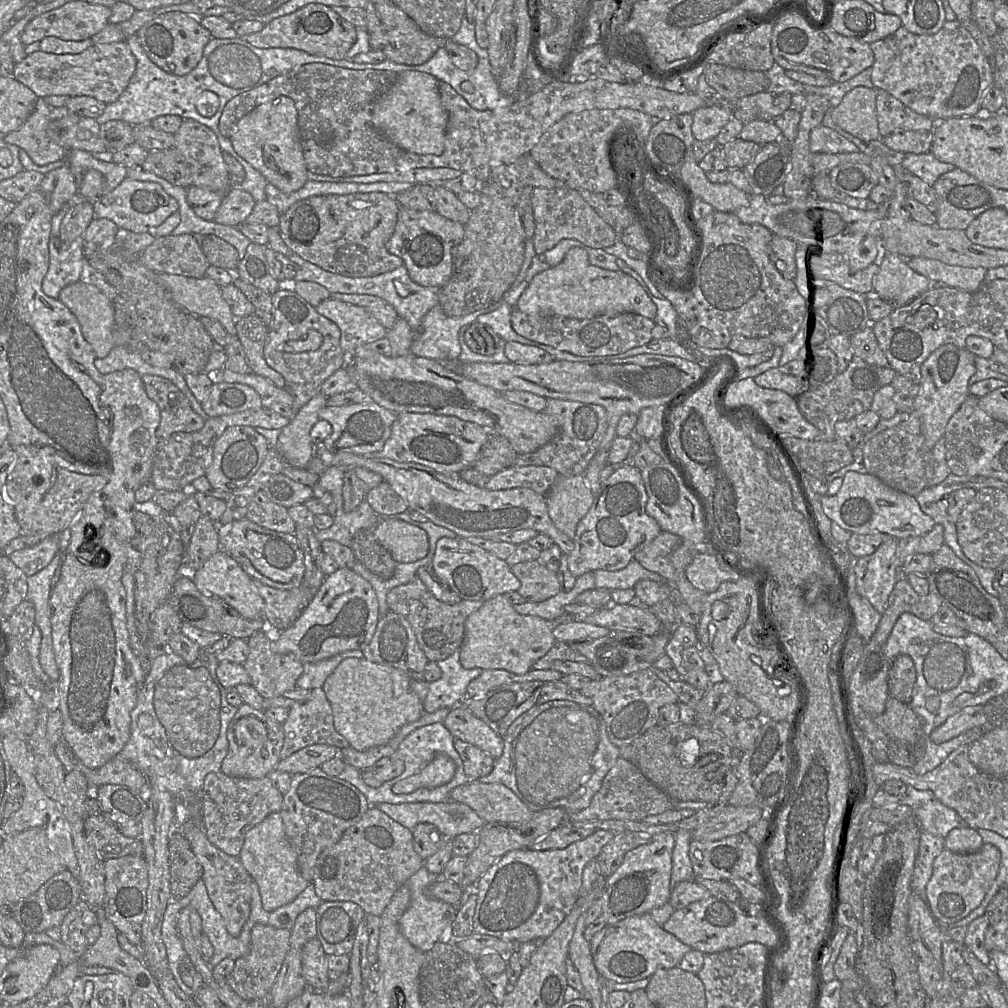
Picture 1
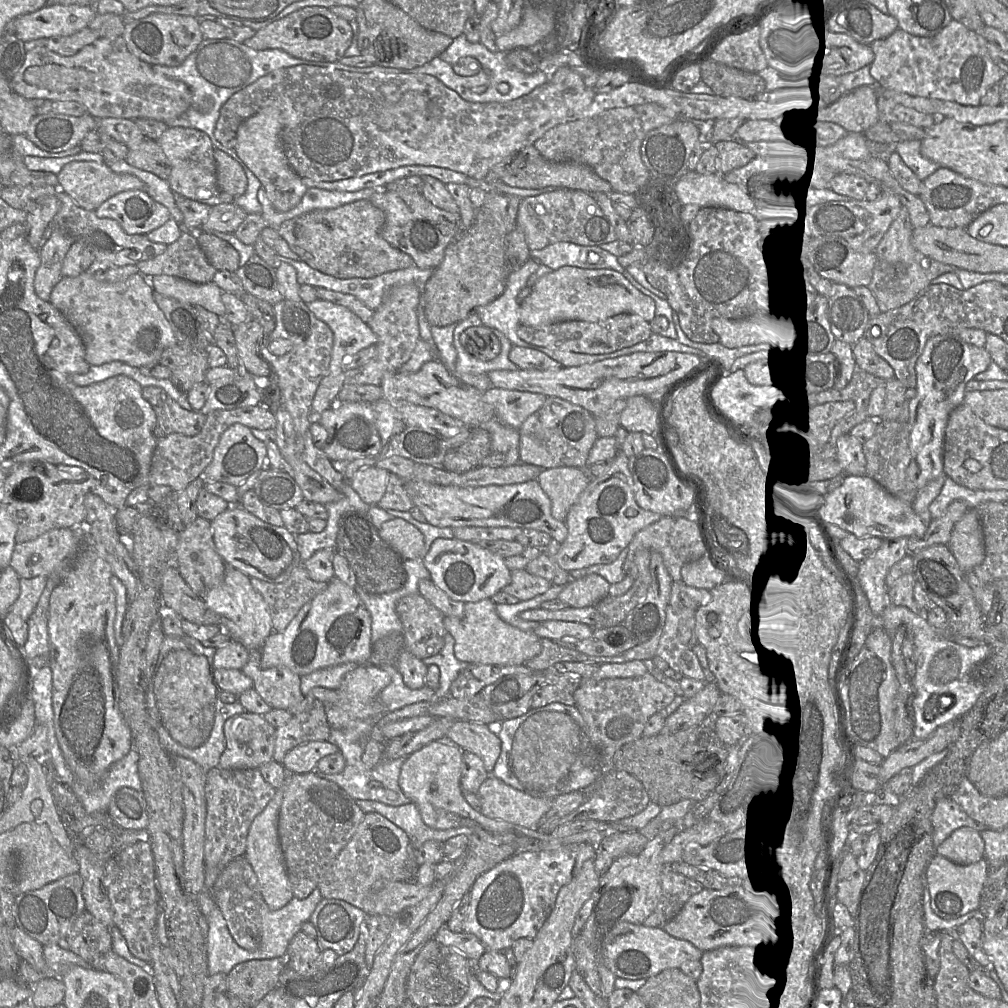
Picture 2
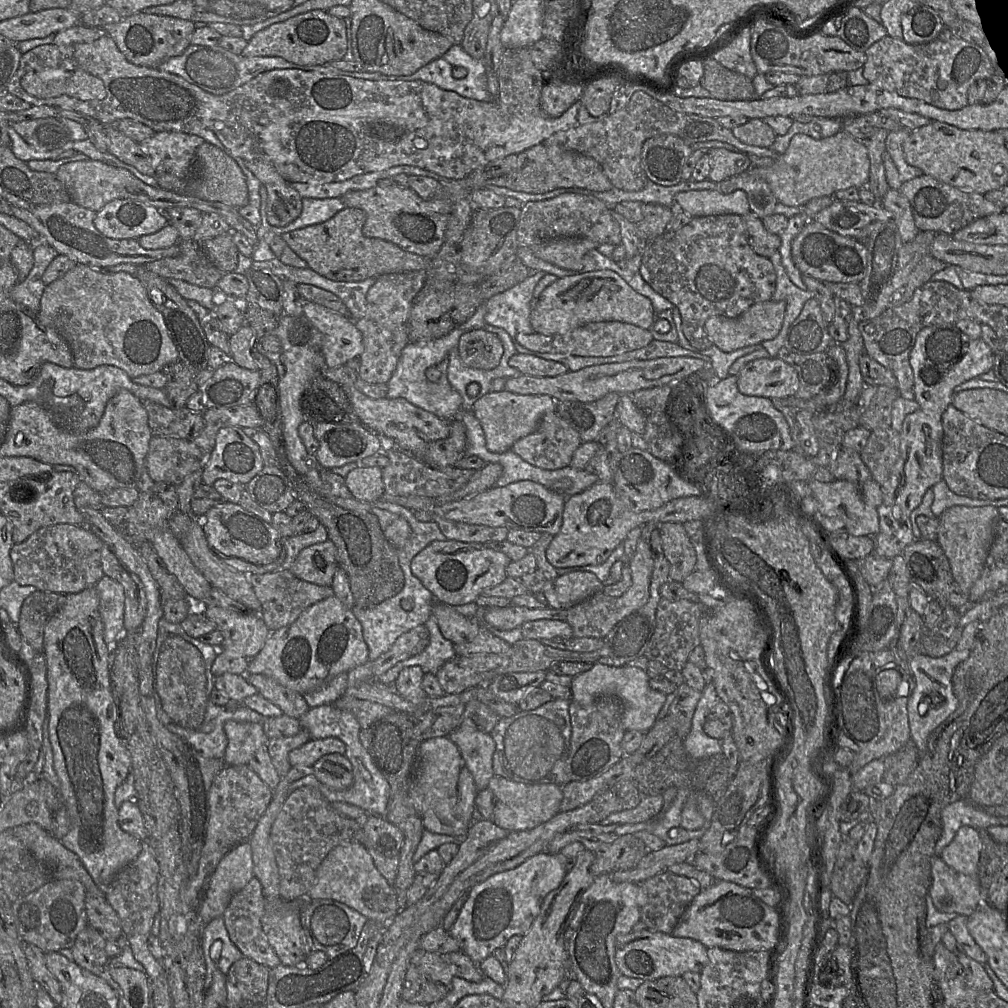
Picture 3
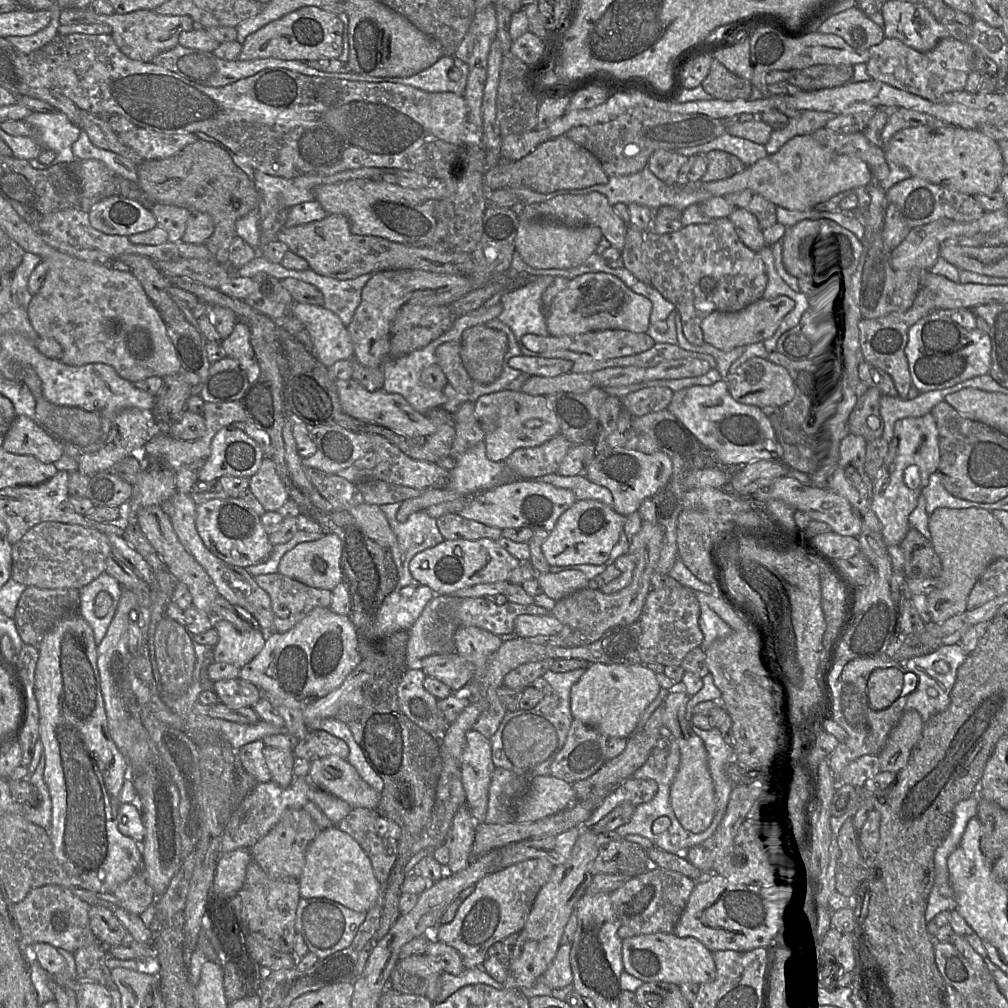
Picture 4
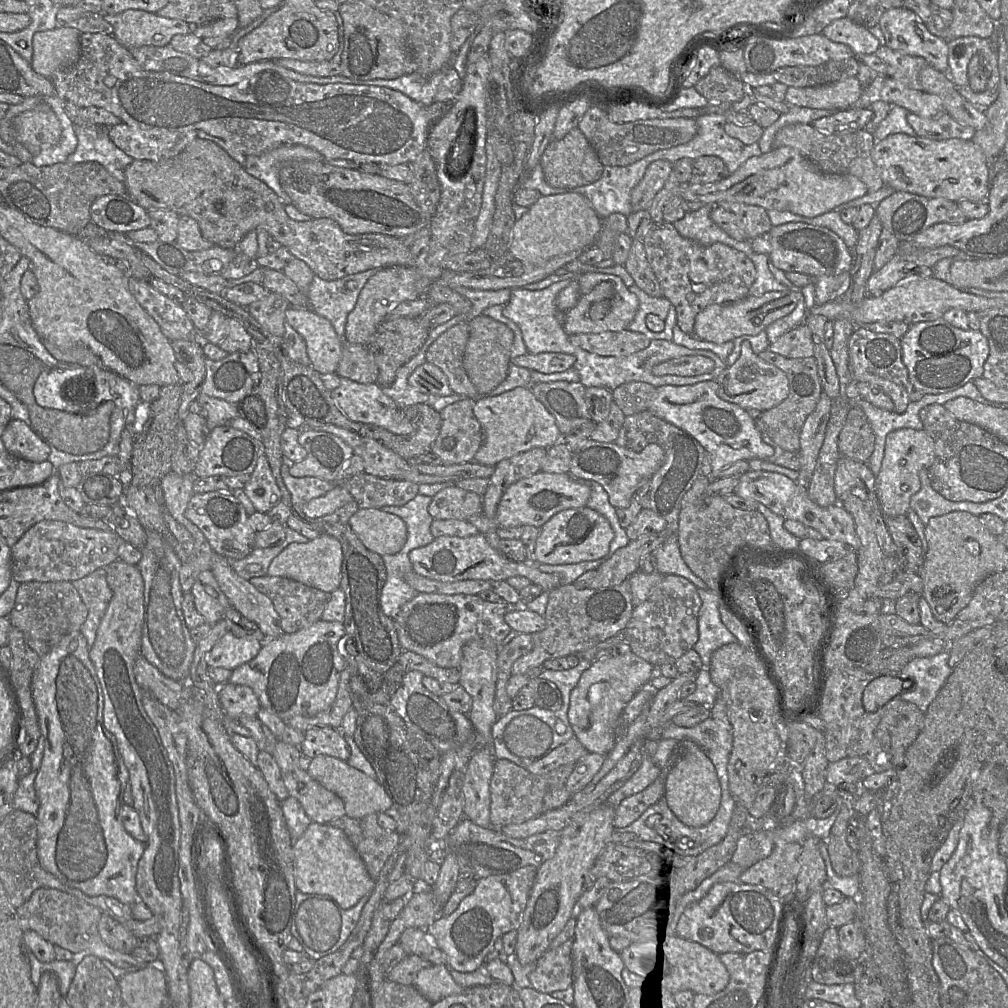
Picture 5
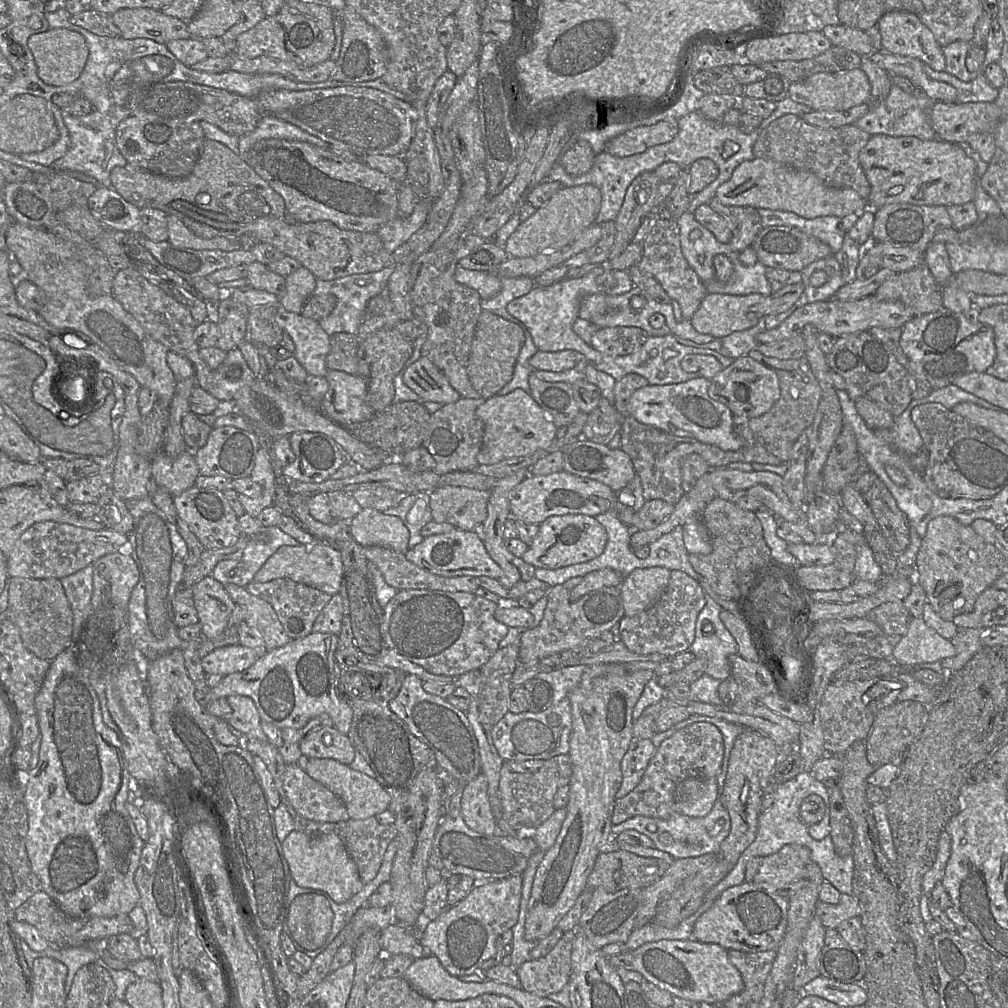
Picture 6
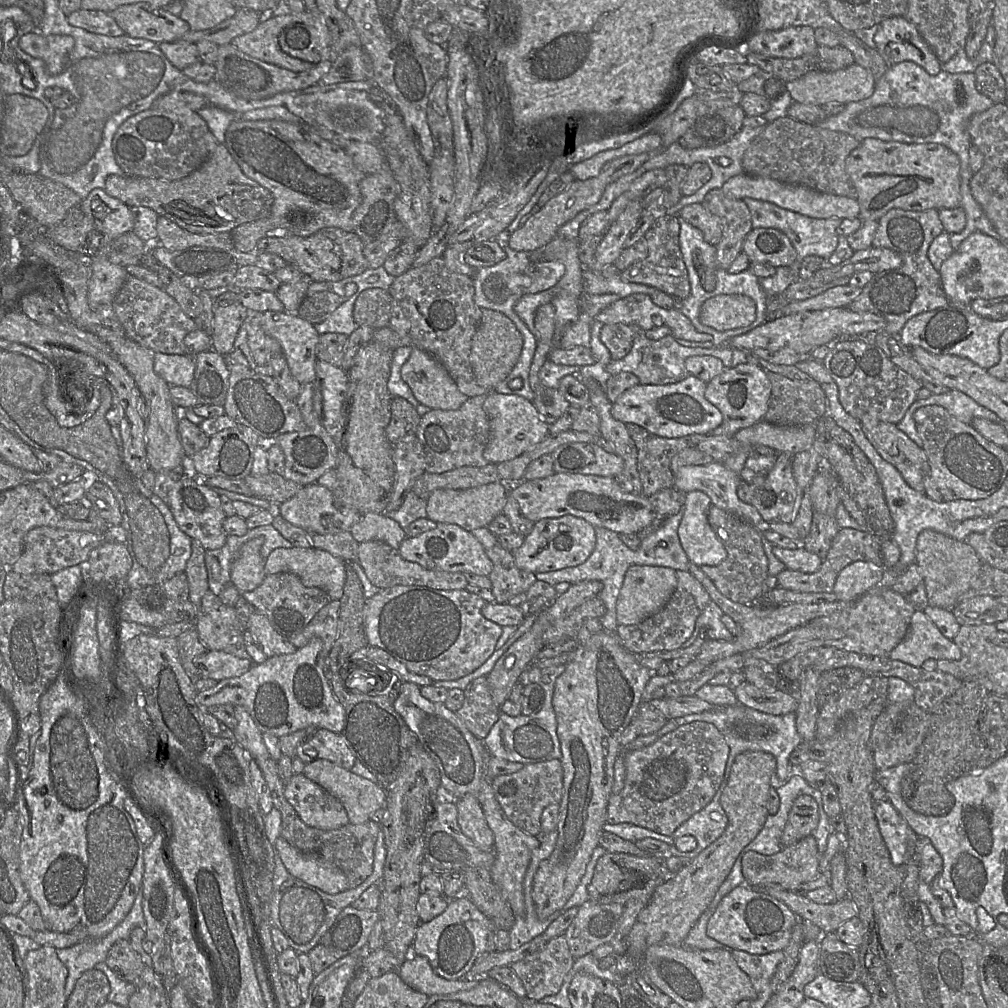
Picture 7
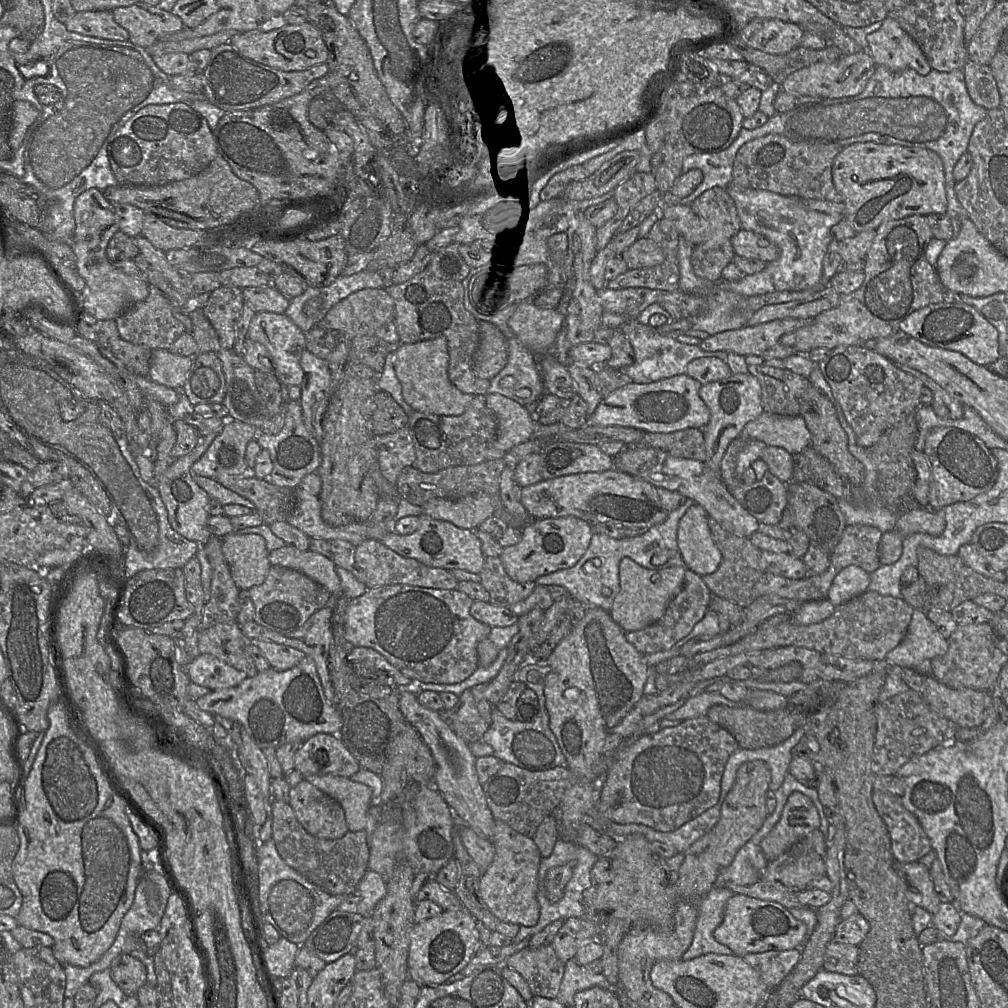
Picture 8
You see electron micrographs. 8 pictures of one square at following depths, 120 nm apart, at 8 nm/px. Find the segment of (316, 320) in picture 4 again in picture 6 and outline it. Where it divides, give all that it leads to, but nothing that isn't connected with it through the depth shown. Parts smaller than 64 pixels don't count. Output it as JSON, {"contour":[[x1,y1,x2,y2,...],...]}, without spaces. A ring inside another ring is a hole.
{"contour":[[280,307,275,320,291,337,295,344,294,356,309,376,325,376,330,335,322,329,319,321,304,317,300,313,287,312]]}

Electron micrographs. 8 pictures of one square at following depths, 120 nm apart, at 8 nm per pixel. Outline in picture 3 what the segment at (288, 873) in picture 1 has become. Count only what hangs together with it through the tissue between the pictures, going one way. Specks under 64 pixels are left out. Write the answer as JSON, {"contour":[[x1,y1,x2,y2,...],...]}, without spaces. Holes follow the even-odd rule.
{"contour":[[290,768,289,772,282,777,276,789,273,791,272,799,266,811,259,819,249,838,252,849,254,877,260,881,262,893,266,899,280,897,279,871,270,842,272,825,285,800,291,793,291,784,308,774,312,774,312,768]]}

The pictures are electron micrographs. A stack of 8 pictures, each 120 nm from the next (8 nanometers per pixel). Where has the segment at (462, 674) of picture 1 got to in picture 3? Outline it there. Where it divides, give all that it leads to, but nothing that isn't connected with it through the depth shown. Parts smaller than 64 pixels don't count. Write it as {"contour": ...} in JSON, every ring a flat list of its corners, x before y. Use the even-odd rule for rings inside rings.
{"contour":[[431,614,425,626,429,631,430,641,427,647,418,655,399,662,378,680,385,685,393,685,400,672,411,666,419,666,425,673,436,675,438,670,456,656,454,644,446,639,438,626,436,618]]}

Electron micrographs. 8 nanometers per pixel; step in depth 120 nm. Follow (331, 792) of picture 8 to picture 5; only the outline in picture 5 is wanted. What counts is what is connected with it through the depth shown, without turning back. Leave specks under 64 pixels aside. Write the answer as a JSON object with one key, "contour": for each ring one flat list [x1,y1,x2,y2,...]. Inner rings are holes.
{"contour":[[318,755,311,759,307,773,343,800,346,815,351,818,363,818,373,813,384,813,392,805,391,798,377,780,350,766,347,761,328,755]]}

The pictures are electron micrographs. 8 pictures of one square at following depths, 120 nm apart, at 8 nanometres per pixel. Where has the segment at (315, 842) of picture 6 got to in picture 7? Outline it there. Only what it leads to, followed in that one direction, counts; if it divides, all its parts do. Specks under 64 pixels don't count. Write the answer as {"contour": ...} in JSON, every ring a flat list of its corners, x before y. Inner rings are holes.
{"contour":[[281,836,276,839,274,849,287,871,295,878,328,894,348,890,344,873,322,856,301,852]]}

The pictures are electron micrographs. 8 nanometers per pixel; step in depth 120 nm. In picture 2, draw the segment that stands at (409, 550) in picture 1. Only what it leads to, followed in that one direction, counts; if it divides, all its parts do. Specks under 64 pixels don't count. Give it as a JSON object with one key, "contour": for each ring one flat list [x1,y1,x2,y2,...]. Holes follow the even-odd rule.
{"contour":[[402,518,384,522,378,530,380,537,403,560,418,558,424,547,424,535,414,525]]}

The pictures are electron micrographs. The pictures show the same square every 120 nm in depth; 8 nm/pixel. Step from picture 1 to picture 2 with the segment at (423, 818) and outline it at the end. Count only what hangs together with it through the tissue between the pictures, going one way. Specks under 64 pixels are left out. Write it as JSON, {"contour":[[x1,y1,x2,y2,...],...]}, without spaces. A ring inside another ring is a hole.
{"contour":[[356,800,356,803,365,814,378,813,404,830,410,838,411,847,415,850,429,840,445,843,450,838,458,835,472,835,472,830,467,827,437,830,427,826,414,803,401,806,390,806,368,800]]}

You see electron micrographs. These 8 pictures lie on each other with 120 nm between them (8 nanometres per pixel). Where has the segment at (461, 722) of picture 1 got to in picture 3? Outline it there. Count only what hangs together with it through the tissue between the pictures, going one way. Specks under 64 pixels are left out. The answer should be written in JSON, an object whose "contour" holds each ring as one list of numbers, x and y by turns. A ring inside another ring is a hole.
{"contour":[[458,727,449,735,449,739,457,745,463,765,472,774,478,792,487,788,494,776,496,745,492,736,472,727]]}

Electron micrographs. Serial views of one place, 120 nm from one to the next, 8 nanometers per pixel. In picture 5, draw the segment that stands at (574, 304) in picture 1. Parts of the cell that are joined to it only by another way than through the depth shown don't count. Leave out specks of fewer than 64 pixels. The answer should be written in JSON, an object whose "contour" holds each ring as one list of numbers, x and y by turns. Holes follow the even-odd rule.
{"contour":[[589,272,579,275,577,282,580,298,572,309,563,314,563,328,568,336,617,332,628,328,638,310,639,300,629,291,620,277]]}

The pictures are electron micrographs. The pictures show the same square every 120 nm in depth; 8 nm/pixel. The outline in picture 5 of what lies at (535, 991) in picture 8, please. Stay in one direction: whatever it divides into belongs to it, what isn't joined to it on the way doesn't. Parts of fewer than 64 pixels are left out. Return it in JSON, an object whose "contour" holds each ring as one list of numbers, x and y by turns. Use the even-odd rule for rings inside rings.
{"contour":[[574,939,561,946,548,949,535,962,535,969,529,974,530,988,551,994,565,990,573,983,571,951]]}

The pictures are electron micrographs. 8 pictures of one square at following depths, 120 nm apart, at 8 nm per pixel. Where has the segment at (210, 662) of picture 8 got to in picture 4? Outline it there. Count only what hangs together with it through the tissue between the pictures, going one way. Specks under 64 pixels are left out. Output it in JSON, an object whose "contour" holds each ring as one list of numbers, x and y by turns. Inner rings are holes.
{"contour":[[214,619,219,640,211,651,212,660,242,667,263,649,267,634,261,629,240,631,229,621]]}

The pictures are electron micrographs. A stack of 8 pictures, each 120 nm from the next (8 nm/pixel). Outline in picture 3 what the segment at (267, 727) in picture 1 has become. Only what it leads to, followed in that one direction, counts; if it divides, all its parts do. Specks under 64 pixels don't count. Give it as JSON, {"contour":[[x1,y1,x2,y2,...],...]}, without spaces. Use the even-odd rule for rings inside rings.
{"contour":[[229,720,224,724,227,747,225,765,248,765,256,752,268,745,269,738,260,723]]}

